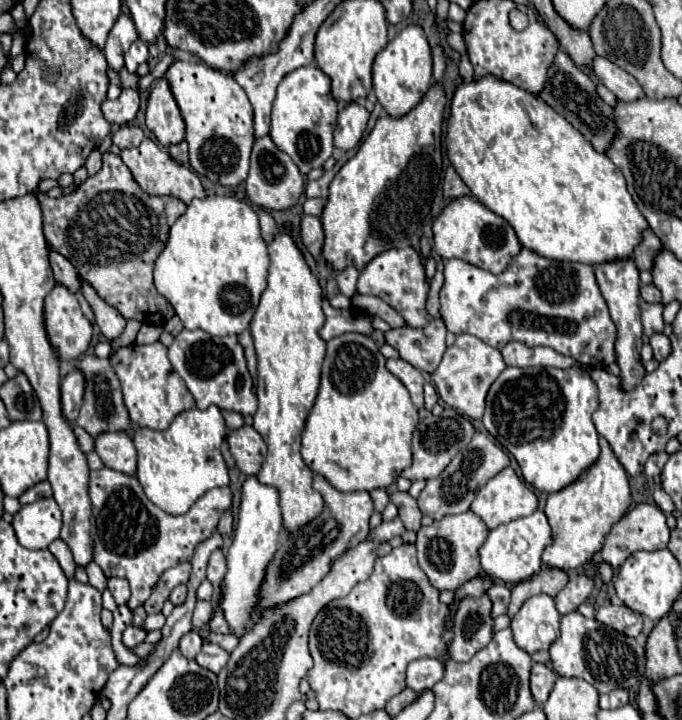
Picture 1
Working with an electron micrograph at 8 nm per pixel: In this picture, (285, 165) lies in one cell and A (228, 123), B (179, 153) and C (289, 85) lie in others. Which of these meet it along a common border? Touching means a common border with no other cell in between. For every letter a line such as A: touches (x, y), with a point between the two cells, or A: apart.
A: touches (249, 161)
B: apart
C: touches (286, 154)

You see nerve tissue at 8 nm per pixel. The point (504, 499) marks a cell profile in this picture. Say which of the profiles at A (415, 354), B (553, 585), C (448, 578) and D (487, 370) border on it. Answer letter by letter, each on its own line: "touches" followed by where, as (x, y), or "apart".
A: apart
B: apart
C: touches (480, 518)
D: apart

